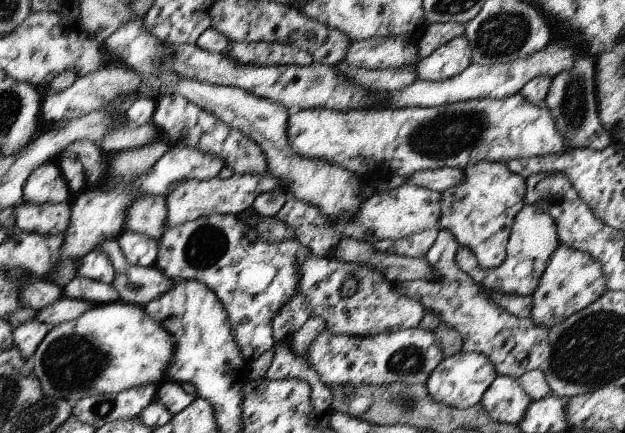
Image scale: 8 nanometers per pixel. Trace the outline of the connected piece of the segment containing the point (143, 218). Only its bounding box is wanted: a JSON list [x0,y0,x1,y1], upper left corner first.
[124,193,168,246]

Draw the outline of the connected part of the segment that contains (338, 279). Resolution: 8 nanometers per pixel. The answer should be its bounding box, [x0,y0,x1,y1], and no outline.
[297,255,426,336]

